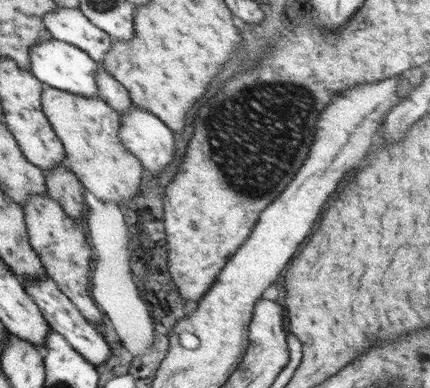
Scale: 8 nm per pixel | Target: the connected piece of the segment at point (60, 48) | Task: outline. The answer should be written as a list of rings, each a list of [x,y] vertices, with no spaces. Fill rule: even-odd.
[[[56,39],[45,41],[31,48],[31,73],[51,87],[70,91],[72,94],[80,96],[96,97],[98,87],[95,76],[99,63],[76,46]]]

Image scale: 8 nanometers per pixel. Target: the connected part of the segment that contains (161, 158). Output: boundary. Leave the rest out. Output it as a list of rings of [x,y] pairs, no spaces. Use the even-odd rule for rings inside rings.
[[[132,104],[129,109],[120,116],[119,137],[122,144],[136,158],[140,159],[144,169],[148,169],[157,176],[172,162],[174,158],[174,132],[167,124],[149,110]]]

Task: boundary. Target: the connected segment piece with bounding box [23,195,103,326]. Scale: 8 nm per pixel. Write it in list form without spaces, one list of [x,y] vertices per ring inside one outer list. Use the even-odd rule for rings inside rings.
[[[32,195],[23,204],[23,211],[29,243],[40,257],[46,275],[57,284],[72,304],[76,305],[86,320],[96,326],[102,324],[100,308],[88,293],[93,252],[88,245],[89,239],[86,234],[78,227],[75,220],[64,212],[60,203],[49,195]]]

